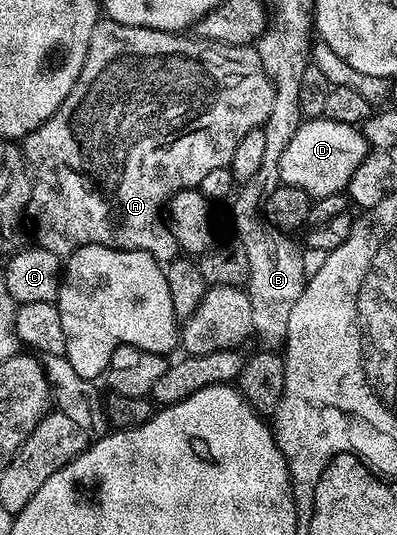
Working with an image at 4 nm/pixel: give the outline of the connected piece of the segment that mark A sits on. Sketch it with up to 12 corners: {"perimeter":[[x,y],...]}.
{"perimeter":[[97,19],[23,137],[41,248],[178,255],[229,167],[255,47]]}

